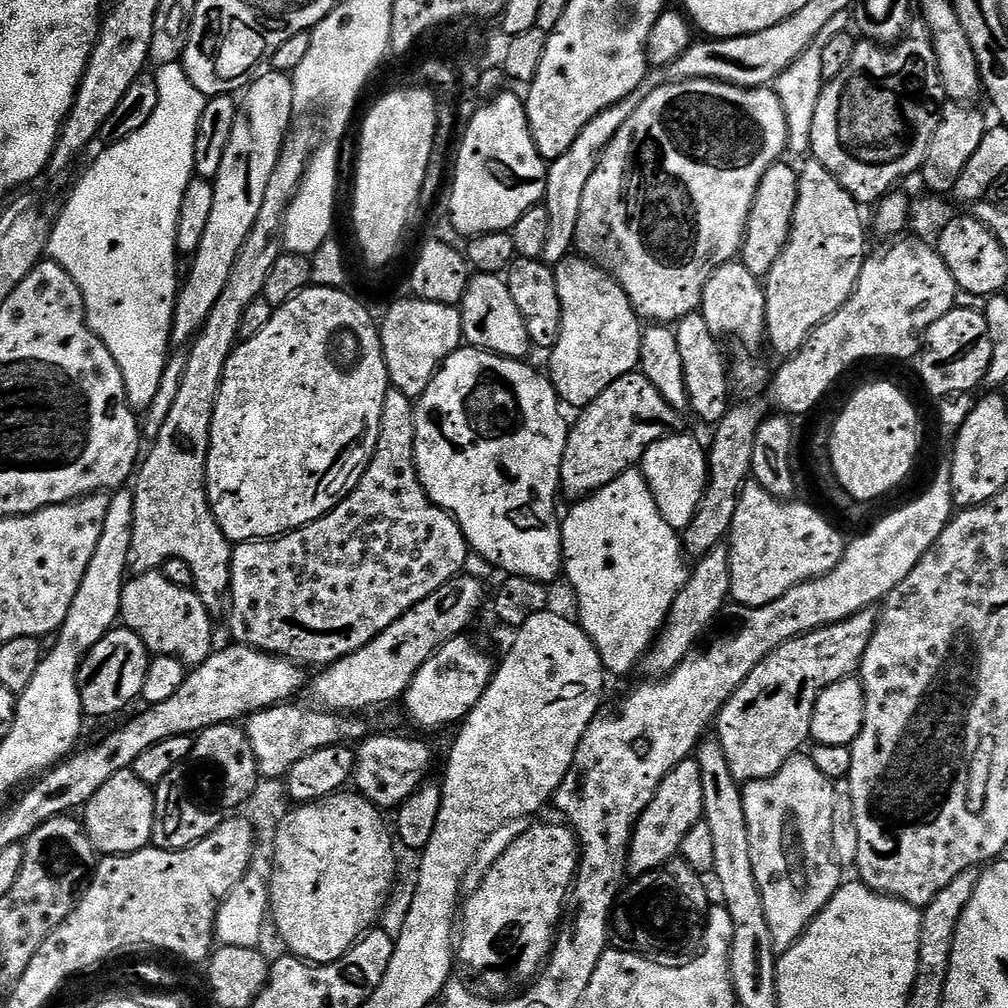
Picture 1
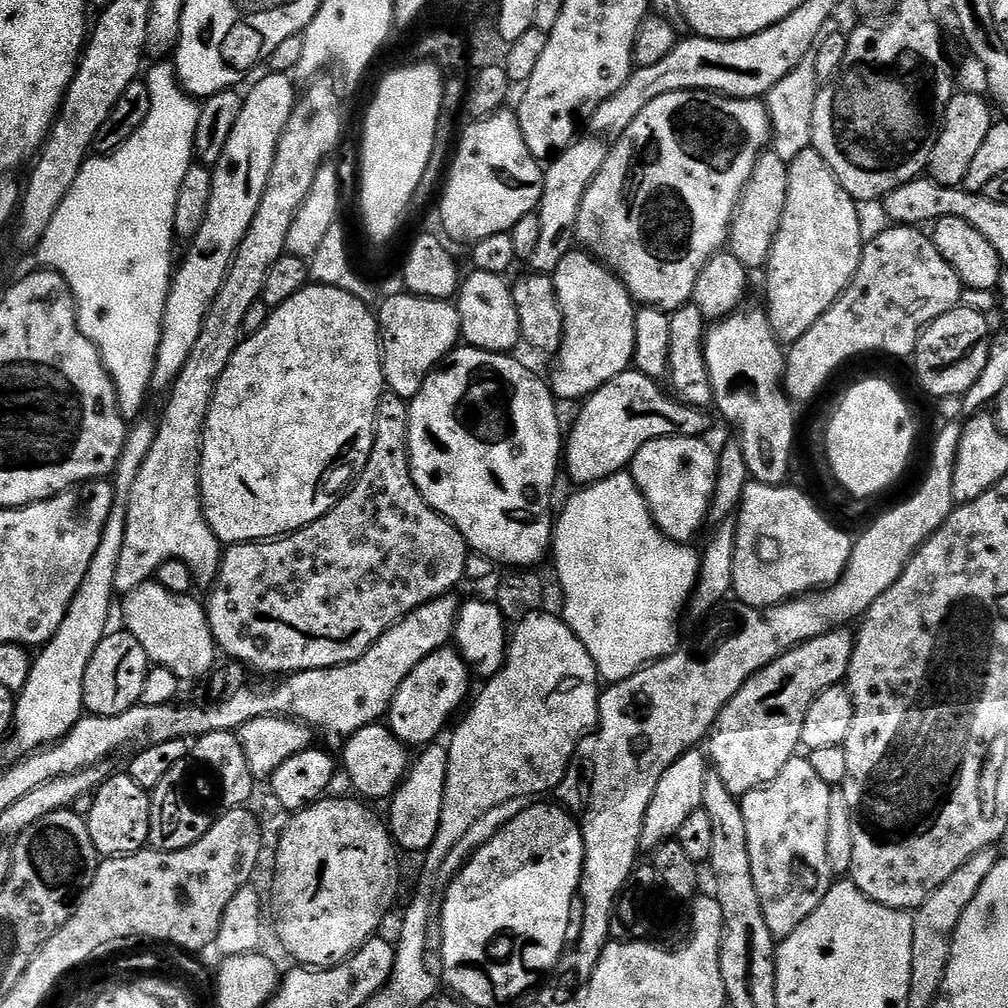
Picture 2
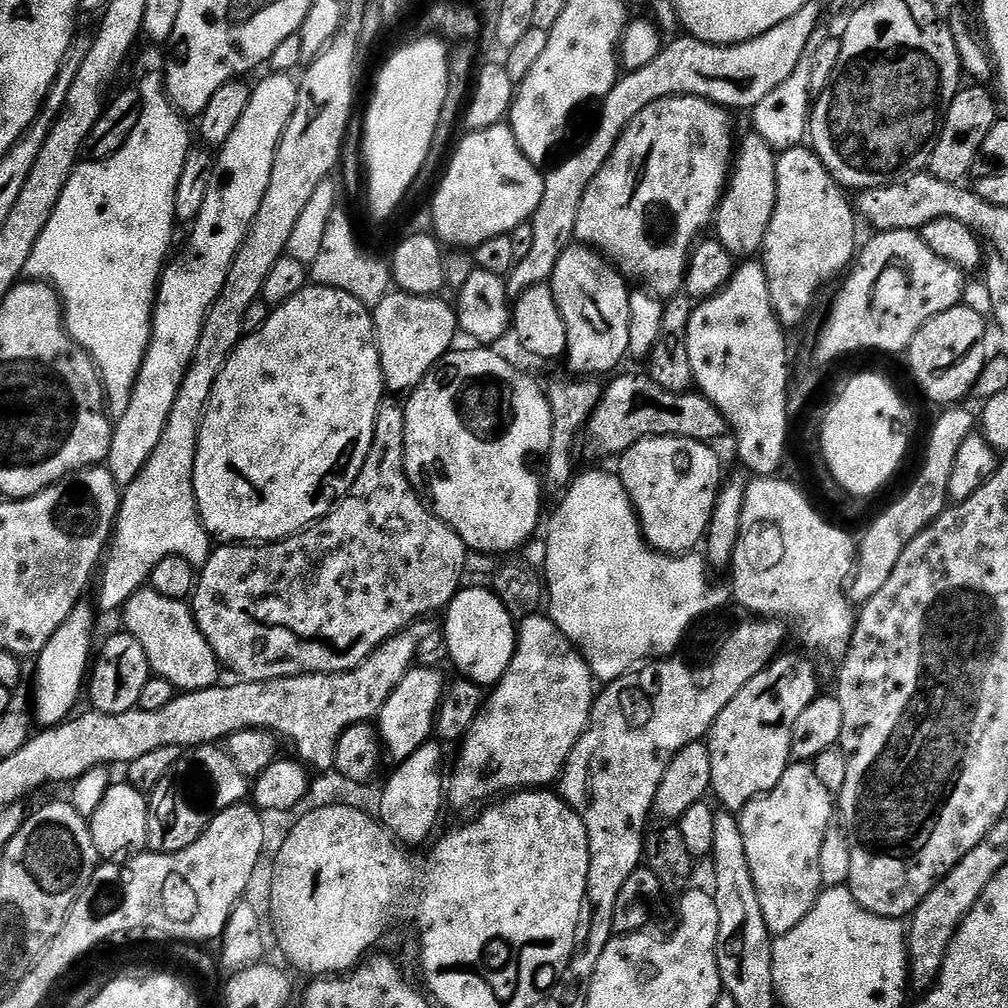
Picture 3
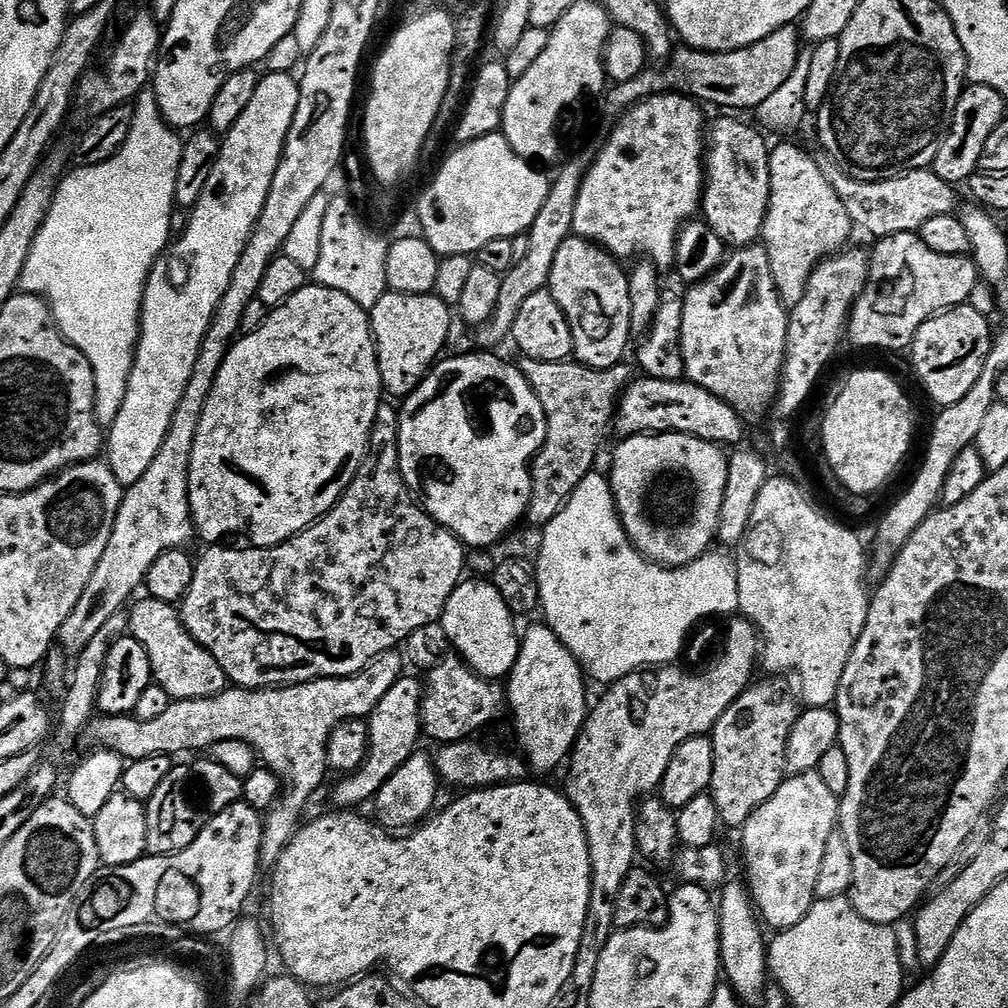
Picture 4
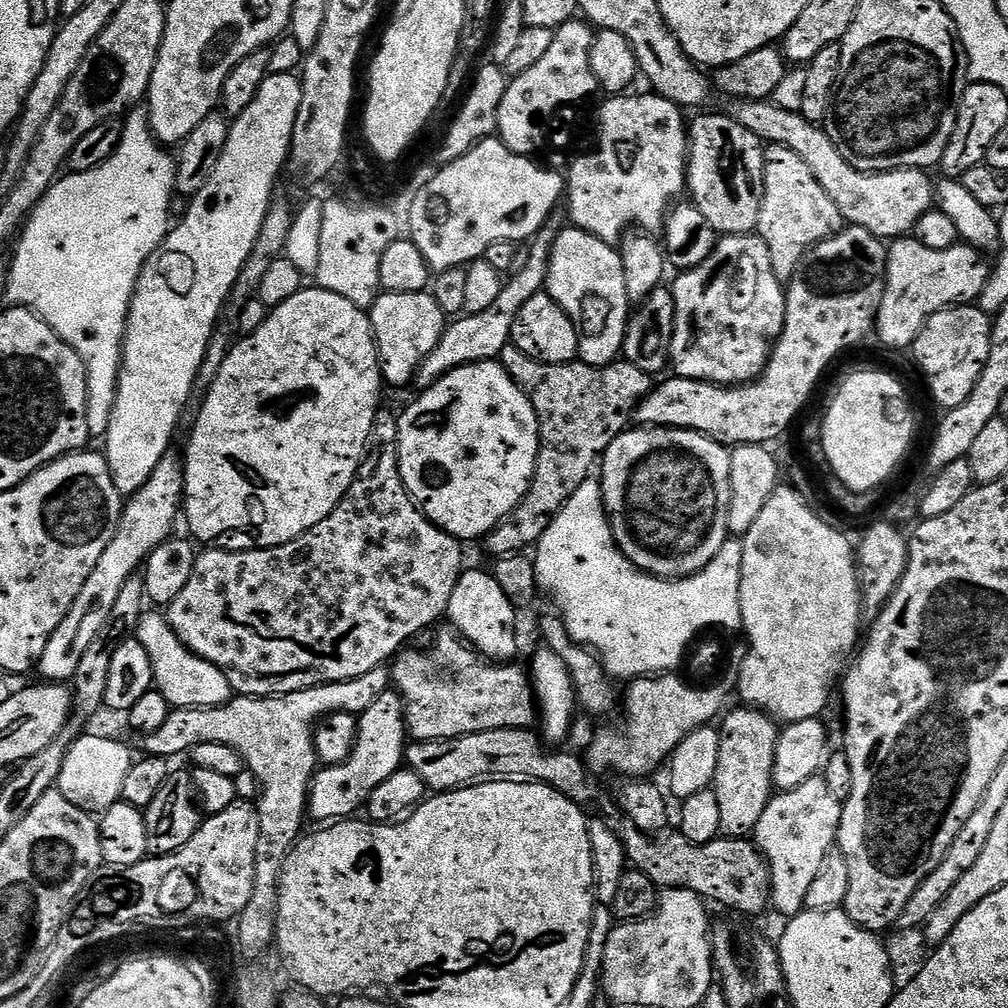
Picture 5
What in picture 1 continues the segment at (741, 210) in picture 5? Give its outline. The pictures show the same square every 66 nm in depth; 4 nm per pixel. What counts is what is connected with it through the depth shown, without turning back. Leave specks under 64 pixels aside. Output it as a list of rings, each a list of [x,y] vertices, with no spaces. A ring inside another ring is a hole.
[[[774,163],[766,170],[766,174],[762,174],[762,180],[758,182],[758,190],[754,194],[754,202],[746,222],[744,241],[740,243],[739,263],[744,264],[746,270],[750,270],[750,274],[754,274],[758,278],[767,277],[774,262],[778,262],[778,254],[782,254],[788,241],[788,229],[792,227],[792,211],[796,205],[796,191],[800,178],[795,167],[792,169],[790,165],[784,163]]]

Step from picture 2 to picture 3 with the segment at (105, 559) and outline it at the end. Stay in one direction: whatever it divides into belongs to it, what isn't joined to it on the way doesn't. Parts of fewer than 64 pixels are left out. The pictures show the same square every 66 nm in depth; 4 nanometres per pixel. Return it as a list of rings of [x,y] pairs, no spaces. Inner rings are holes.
[[[89,601],[77,603],[70,612],[70,617],[54,632],[50,642],[36,658],[34,718],[41,727],[59,727],[75,711],[73,708],[80,696],[83,682],[85,685],[92,660],[95,615],[97,616],[95,607]]]

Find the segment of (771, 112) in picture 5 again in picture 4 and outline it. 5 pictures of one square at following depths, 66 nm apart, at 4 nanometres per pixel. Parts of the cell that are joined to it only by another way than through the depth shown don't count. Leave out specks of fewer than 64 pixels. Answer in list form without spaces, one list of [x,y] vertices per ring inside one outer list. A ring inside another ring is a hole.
[[[835,166],[825,167],[824,174],[830,186],[834,186],[838,198],[842,198],[842,206],[846,206],[846,214],[850,214],[853,225],[859,231],[861,228],[869,232],[872,238],[919,233],[920,228],[930,222],[930,218],[950,216],[957,211],[957,189],[942,182],[942,178],[938,178],[938,174],[934,174],[931,168],[919,168],[878,182],[855,180]]]

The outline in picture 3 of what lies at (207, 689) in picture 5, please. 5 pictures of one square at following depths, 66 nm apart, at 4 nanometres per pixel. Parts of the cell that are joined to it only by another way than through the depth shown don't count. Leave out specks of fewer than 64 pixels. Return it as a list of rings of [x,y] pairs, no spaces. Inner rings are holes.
[[[145,586],[124,604],[123,616],[123,627],[140,643],[142,650],[146,650],[148,667],[155,675],[170,682],[181,693],[217,687],[222,665],[185,601],[162,598],[151,586]]]

